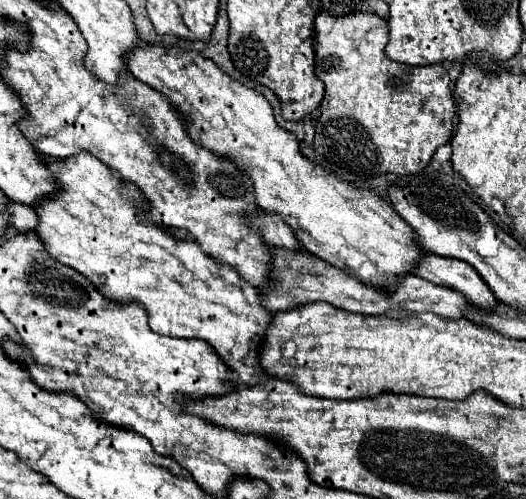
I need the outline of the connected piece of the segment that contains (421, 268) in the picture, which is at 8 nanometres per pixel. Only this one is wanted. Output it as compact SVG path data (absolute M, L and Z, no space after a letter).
M425 254L421 258L421 264L413 270L413 274L451 290L457 290L465 296L471 306L495 310L499 300L493 292L489 292L489 286L485 286L485 280L477 274L477 270L457 258L443 258L435 254Z

